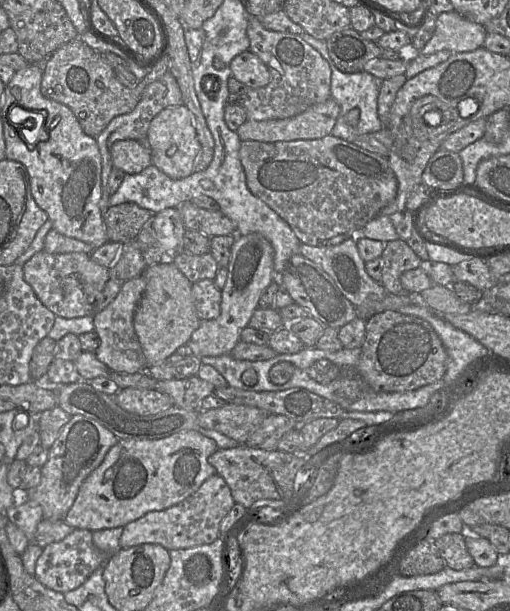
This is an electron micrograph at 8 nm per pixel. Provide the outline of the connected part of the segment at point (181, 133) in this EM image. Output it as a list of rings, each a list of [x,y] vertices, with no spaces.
[[[185,105],[170,106],[156,115],[149,126],[146,143],[150,149],[152,163],[172,179],[183,179],[194,173],[200,155],[194,115]]]

